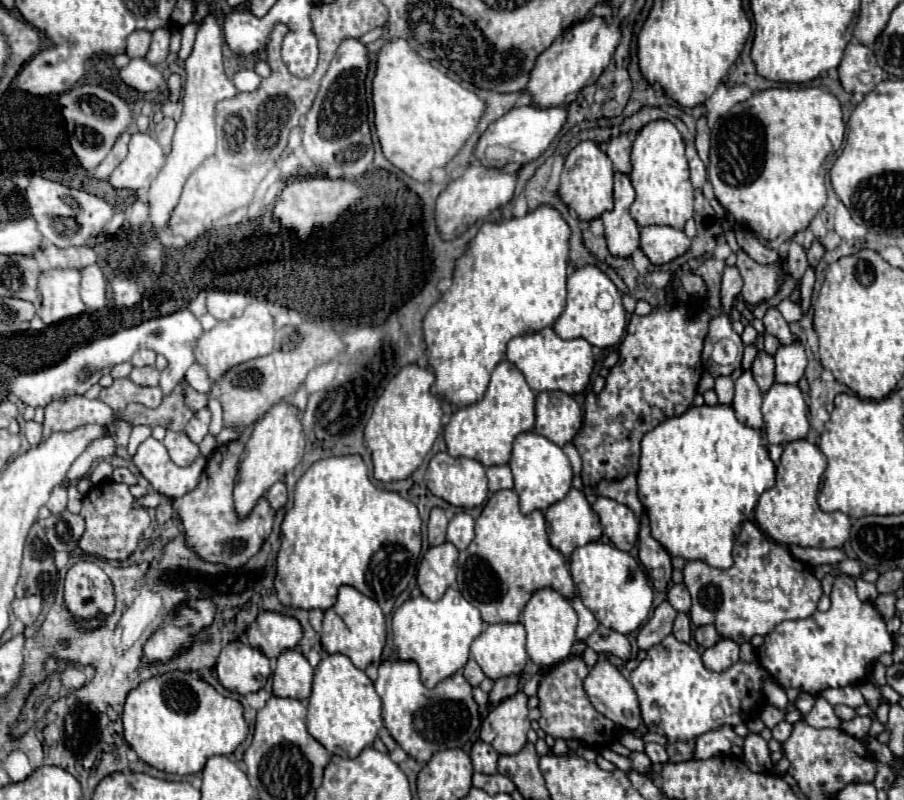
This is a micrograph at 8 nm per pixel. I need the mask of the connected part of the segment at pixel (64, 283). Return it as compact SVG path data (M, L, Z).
M45 270L39 278L39 288L43 296L43 304L39 308L39 316L45 324L55 324L63 318L77 316L85 310L85 304L79 296L79 270Z

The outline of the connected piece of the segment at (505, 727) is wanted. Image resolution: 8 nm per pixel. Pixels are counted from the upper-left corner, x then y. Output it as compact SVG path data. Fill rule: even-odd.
M517 692L517 694L509 696L507 700L503 700L499 706L495 706L489 712L489 716L485 718L485 722L481 724L481 740L491 744L499 754L517 754L525 746L527 730L531 728L527 700L529 698L525 696L525 692Z

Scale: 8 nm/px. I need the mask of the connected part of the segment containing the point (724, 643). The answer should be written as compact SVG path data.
M721 638L715 646L711 646L703 652L703 662L705 662L705 666L709 666L709 670L727 670L737 660L739 660L737 642L729 640L729 638Z

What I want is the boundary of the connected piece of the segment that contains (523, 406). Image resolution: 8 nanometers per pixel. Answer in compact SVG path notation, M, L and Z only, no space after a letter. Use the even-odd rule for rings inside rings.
M501 360L493 374L483 400L459 408L443 430L447 450L451 456L477 458L485 468L507 464L511 458L511 444L517 434L533 430L535 424L535 392L525 382L521 370L509 360Z

